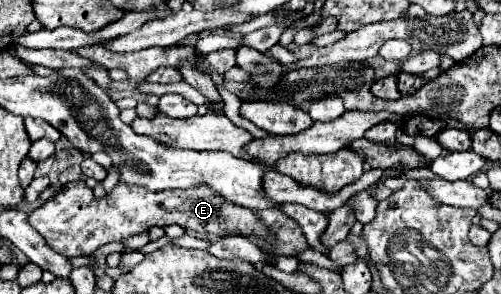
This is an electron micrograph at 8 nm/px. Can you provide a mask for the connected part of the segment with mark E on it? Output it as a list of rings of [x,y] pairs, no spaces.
[[[71,181],[53,199],[49,199],[43,207],[35,209],[29,215],[29,223],[39,231],[39,235],[43,235],[43,239],[47,241],[49,247],[53,247],[53,251],[67,255],[67,257],[93,255],[105,243],[123,241],[131,235],[149,231],[151,227],[165,227],[171,223],[175,223],[183,229],[199,231],[199,233],[213,233],[217,237],[239,235],[239,237],[269,239],[269,229],[265,227],[265,223],[257,217],[255,211],[245,209],[245,207],[241,207],[243,215],[237,215],[239,223],[243,223],[243,225],[239,225],[241,229],[227,231],[221,235],[221,231],[231,229],[227,225],[229,223],[227,217],[235,217],[235,209],[229,209],[227,203],[241,207],[241,205],[231,203],[229,199],[221,197],[209,185],[151,193],[141,185],[131,185],[131,183],[119,181],[111,193],[97,199],[93,195],[93,189],[89,189],[85,185],[85,181]]]

